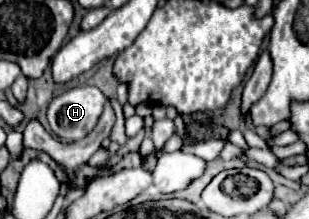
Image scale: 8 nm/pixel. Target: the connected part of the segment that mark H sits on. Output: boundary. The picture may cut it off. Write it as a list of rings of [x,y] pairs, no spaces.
[[[77,86],[55,96],[47,108],[47,120],[53,134],[65,140],[77,140],[89,134],[101,112],[105,96],[95,86]]]

